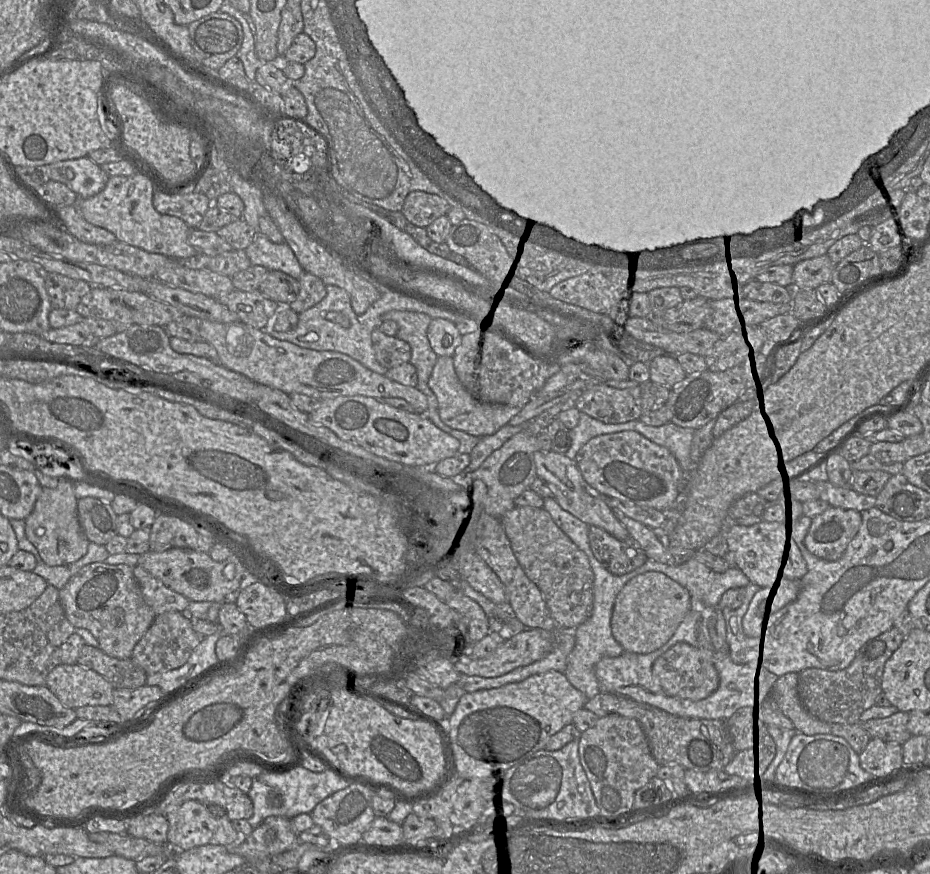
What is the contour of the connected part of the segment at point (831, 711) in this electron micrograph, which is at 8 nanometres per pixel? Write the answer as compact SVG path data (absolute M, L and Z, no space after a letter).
M893 626L890 630L868 641L845 669L830 671L810 668L799 673L798 693L807 711L827 723L854 724L860 715L876 701L882 692L884 666L904 640L903 634Z

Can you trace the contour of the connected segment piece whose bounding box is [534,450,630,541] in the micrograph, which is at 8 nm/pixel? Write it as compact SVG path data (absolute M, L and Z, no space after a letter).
M538 450L534 454L534 461L536 475L548 483L555 499L564 510L589 526L602 528L620 541L630 538L629 532L616 518L613 509L604 501L603 494L584 479L575 459L570 459L565 454Z

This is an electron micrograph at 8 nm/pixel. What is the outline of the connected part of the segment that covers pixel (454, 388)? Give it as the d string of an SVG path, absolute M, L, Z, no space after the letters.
M439 356L437 358L428 385L437 398L441 420L453 429L464 431L476 437L496 433L521 410L516 406L484 402L473 397L459 381L454 369L453 358L449 356Z

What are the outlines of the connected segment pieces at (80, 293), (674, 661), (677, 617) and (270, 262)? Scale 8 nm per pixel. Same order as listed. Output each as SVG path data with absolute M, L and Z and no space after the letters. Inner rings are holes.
M49 273L45 287L53 308L76 309L81 299L91 291L92 285L58 273Z
M677 643L654 661L653 677L669 696L691 701L703 700L714 693L719 686L719 676L712 663L712 651L712 648L697 649L687 643Z
M646 572L628 581L618 593L611 617L611 631L624 652L650 654L674 635L691 610L689 592L660 572Z
M257 231L254 241L245 249L245 252L252 265L264 266L269 271L282 271L295 279L299 279L304 272L286 242L274 243L262 232Z

